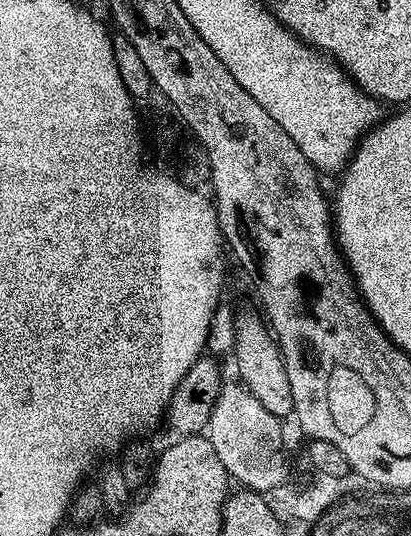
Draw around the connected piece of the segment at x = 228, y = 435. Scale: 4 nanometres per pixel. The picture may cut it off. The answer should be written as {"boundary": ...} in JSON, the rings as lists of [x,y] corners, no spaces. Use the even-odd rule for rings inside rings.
{"boundary":[[[240,382],[223,383],[213,405],[212,416],[206,429],[206,437],[224,465],[227,475],[245,489],[261,494],[284,485],[290,476],[290,464],[286,460],[283,423],[270,414]]]}

